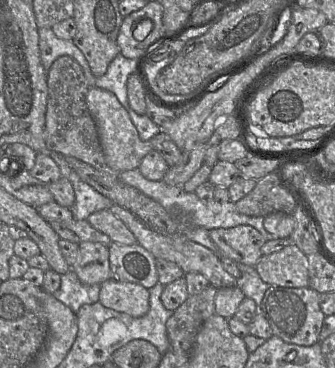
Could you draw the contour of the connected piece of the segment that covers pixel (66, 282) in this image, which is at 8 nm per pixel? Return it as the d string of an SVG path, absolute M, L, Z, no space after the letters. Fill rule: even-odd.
M71 269L68 273L61 275L60 288L52 295L74 313L77 313L82 305L94 304L99 301L99 291L99 284L82 283Z

